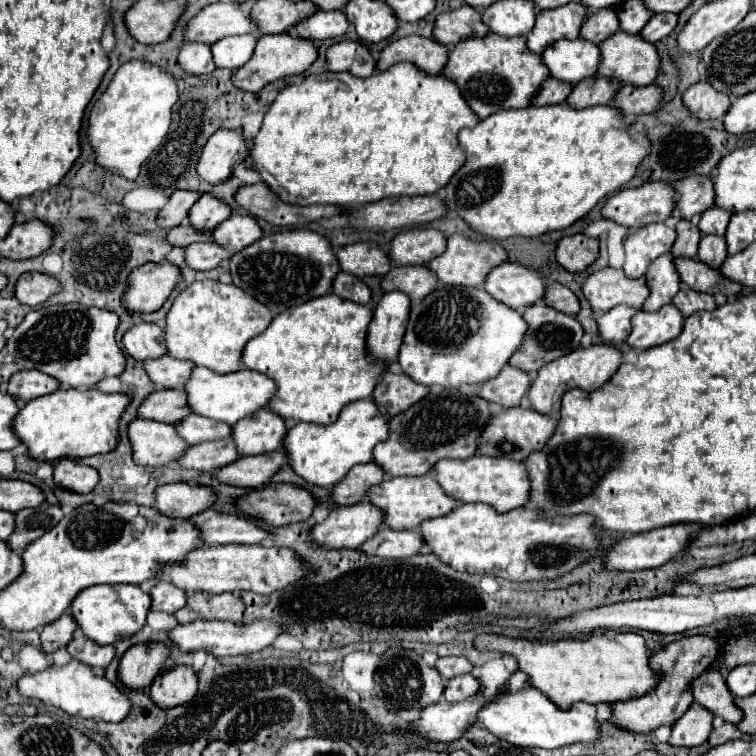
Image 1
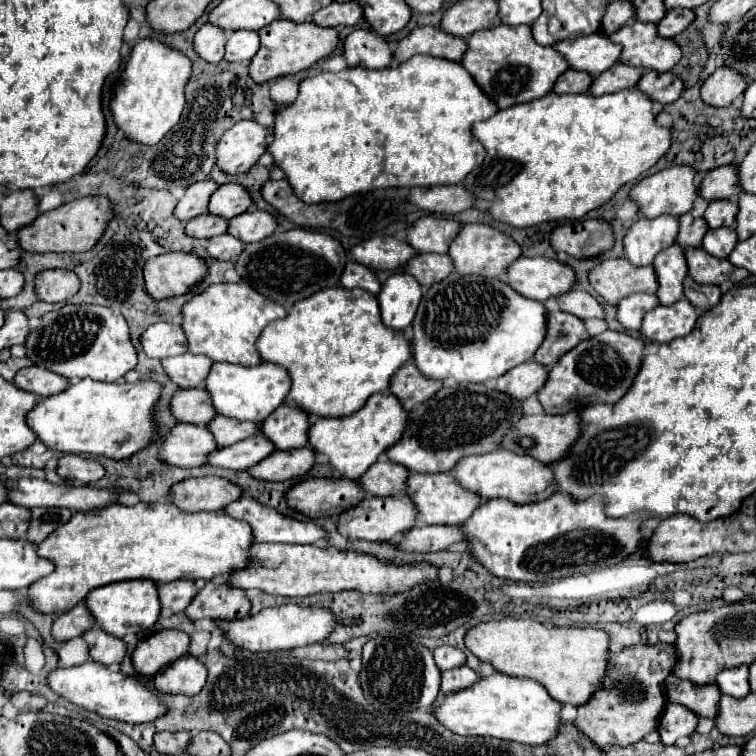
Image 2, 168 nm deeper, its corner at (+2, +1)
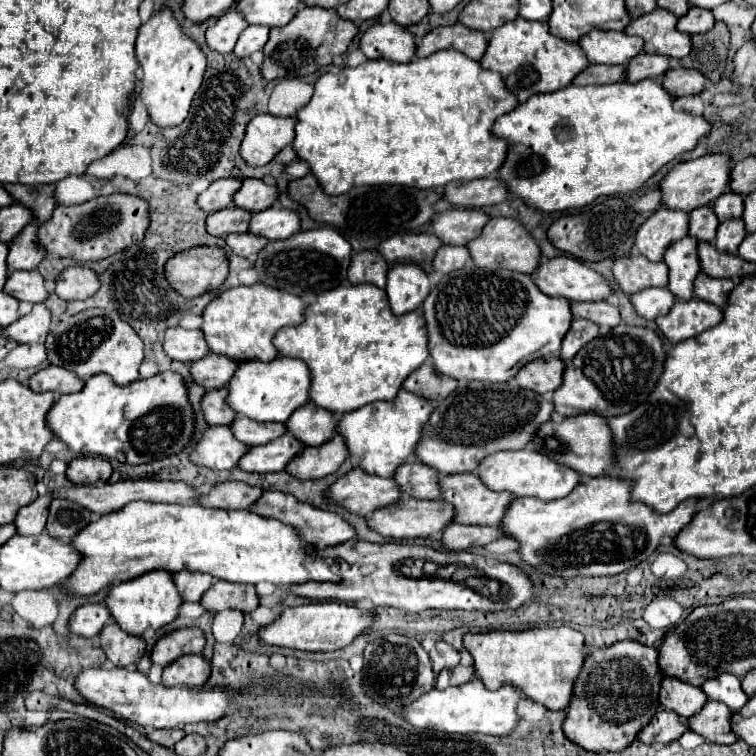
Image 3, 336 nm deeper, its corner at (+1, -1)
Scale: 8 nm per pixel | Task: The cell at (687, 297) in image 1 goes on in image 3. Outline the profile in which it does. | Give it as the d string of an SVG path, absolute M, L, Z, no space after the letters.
M702 272L694 280L694 296L704 300L704 302L710 302L710 304L714 304L718 308L726 306L726 298L728 298L732 288L734 288L732 280L710 278L710 276L702 274Z

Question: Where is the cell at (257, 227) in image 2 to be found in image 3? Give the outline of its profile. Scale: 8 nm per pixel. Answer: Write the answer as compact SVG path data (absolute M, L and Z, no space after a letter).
M270 206L268 210L256 212L250 218L248 232L256 236L264 236L268 240L282 240L290 238L294 232L300 230L300 218L296 212L286 210L282 206Z

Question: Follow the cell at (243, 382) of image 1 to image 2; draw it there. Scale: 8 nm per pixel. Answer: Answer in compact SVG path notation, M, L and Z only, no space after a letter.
M261 362L257 366L213 364L205 380L205 388L211 394L217 414L237 418L237 420L263 422L275 408L279 408L285 402L291 390L291 378L283 366L277 366L273 362Z

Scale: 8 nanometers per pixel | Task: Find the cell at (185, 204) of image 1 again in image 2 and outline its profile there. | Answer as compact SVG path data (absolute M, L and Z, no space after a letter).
M195 182L193 186L187 188L185 196L179 200L177 208L175 208L175 216L179 220L191 220L195 216L201 216L207 212L207 204L209 204L209 198L211 194L219 188L217 182Z

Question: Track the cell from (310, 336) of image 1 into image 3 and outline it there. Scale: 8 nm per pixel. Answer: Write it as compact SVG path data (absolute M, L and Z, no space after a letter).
M358 284L358 286L338 286L330 292L322 292L316 302L308 304L304 310L304 322L298 326L282 328L274 336L274 346L278 354L298 358L306 362L310 368L310 400L326 408L334 414L346 414L352 410L358 410L370 402L376 400L392 400L396 392L400 390L400 384L404 378L414 372L426 358L426 322L420 312L412 312L410 316L396 318L390 312L386 292L380 288L374 288L372 284Z

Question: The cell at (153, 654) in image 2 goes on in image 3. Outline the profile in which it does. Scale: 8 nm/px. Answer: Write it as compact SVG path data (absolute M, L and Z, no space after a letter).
M180 628L170 634L164 634L152 648L152 664L168 666L176 658L186 654L200 654L206 644L204 634L198 628Z

